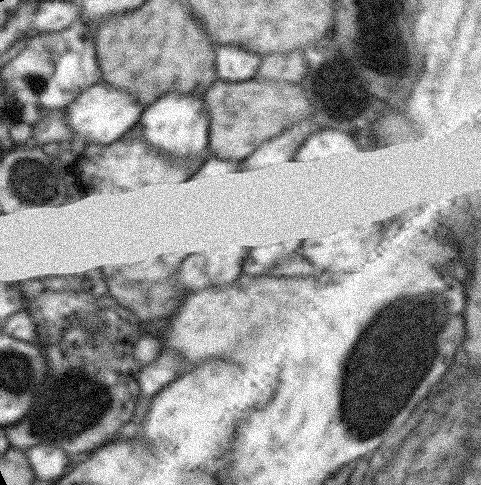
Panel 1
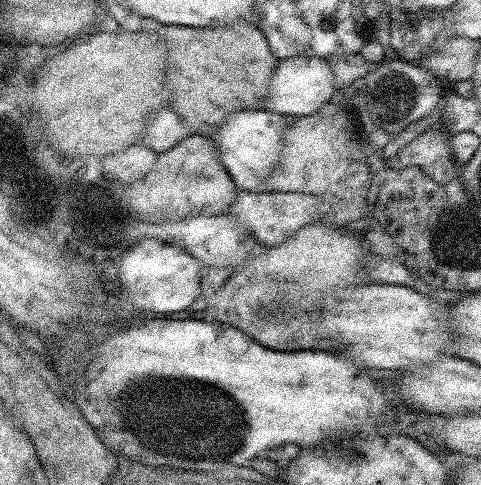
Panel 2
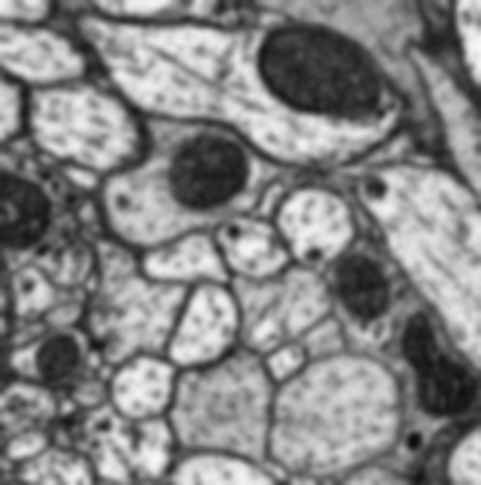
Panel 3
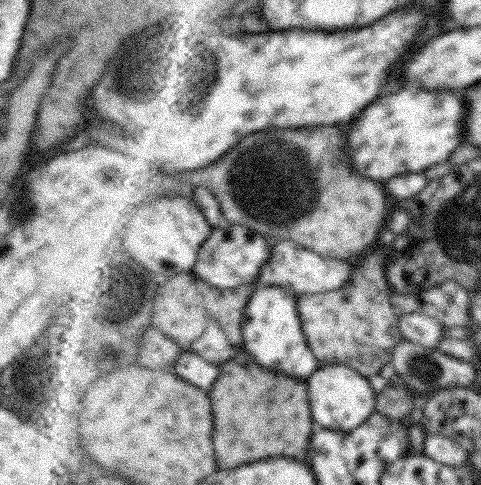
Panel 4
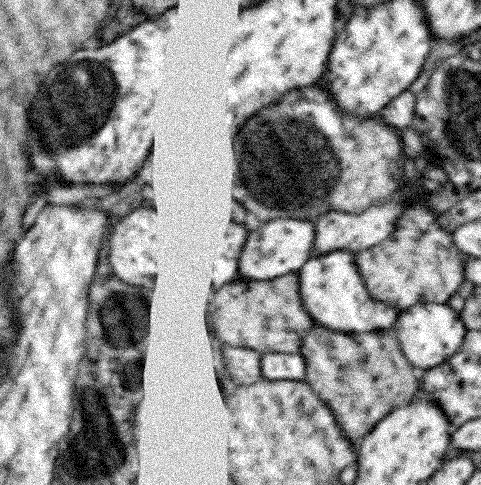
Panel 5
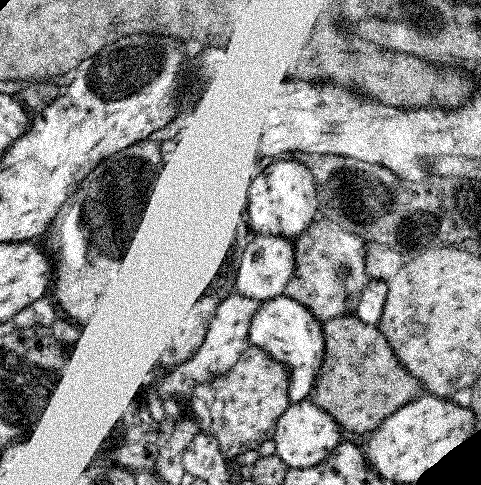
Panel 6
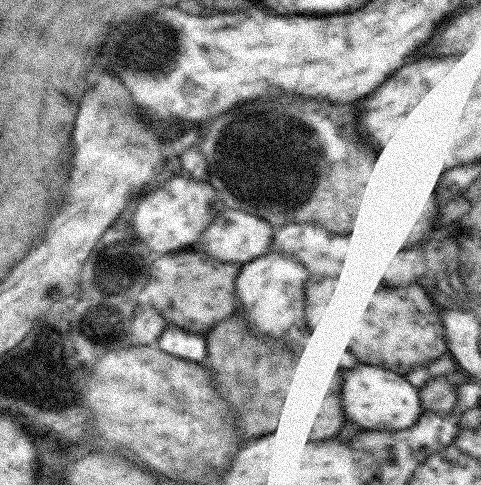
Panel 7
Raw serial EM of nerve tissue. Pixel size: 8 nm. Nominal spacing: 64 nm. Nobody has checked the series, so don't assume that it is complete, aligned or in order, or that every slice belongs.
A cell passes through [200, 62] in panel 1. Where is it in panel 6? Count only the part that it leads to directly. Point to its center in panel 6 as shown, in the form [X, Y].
[359, 382]

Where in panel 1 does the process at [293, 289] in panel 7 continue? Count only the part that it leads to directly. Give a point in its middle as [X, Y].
[177, 123]

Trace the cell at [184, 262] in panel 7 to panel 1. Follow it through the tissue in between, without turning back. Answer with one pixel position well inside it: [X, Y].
[245, 114]

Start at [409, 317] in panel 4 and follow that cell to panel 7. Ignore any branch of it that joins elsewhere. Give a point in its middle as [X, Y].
[462, 327]

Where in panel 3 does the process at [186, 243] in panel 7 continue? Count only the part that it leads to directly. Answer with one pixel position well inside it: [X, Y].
[315, 224]

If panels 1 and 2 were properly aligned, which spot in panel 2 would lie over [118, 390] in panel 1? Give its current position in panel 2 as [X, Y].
[425, 258]

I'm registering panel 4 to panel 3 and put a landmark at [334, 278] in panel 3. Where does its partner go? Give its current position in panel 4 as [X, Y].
[142, 289]

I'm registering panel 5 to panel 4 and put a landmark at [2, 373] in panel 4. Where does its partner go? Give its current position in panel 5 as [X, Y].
[51, 468]

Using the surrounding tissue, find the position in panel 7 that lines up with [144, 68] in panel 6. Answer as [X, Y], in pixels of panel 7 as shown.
[127, 62]

